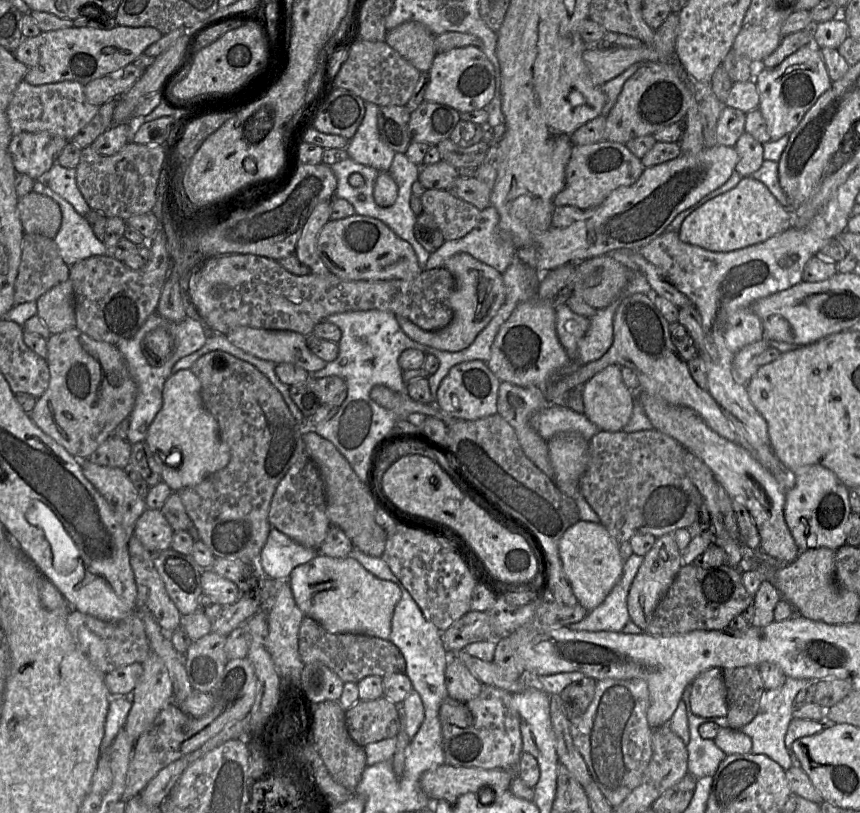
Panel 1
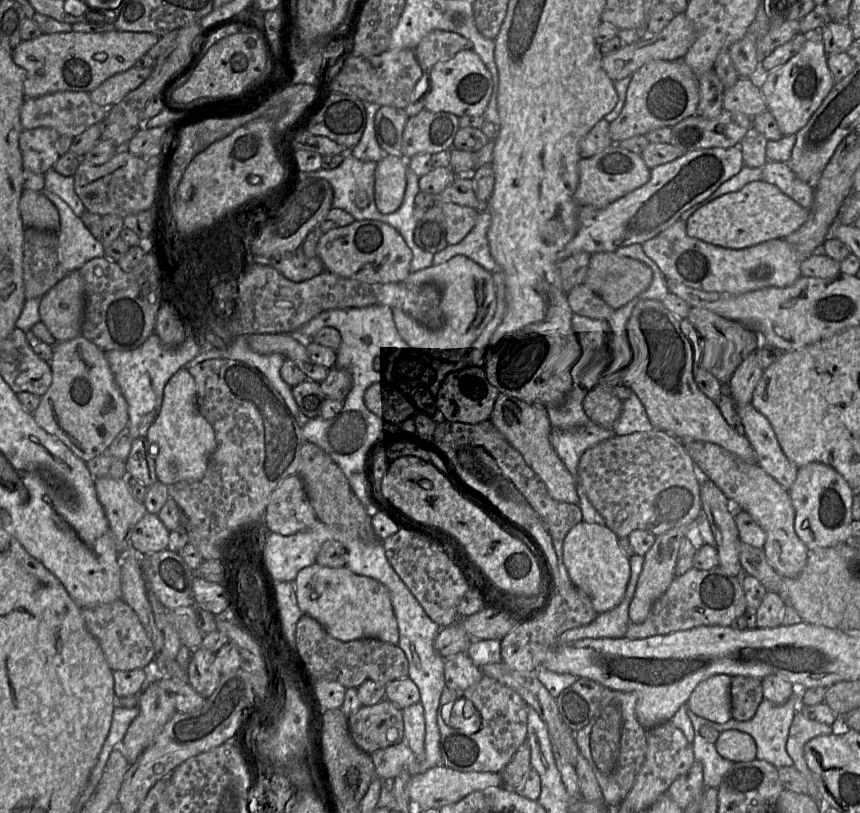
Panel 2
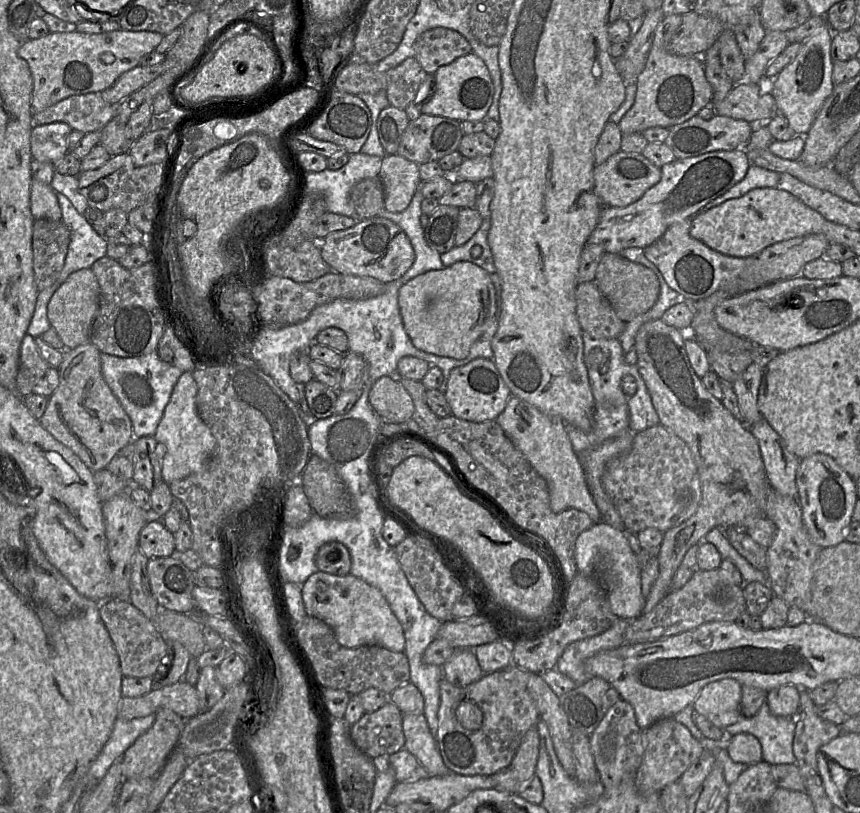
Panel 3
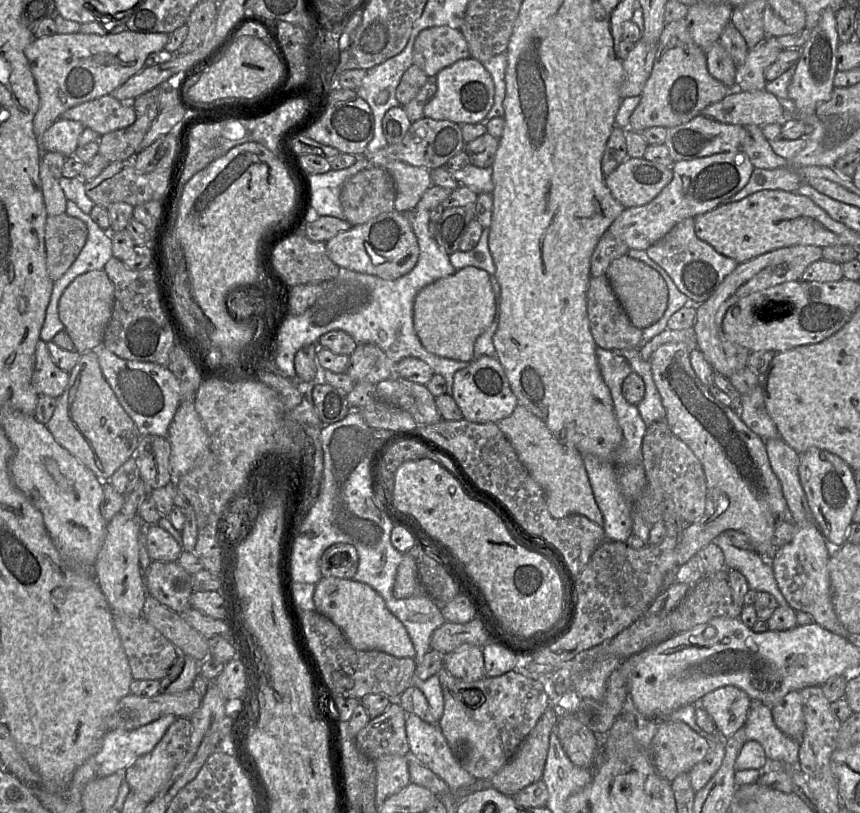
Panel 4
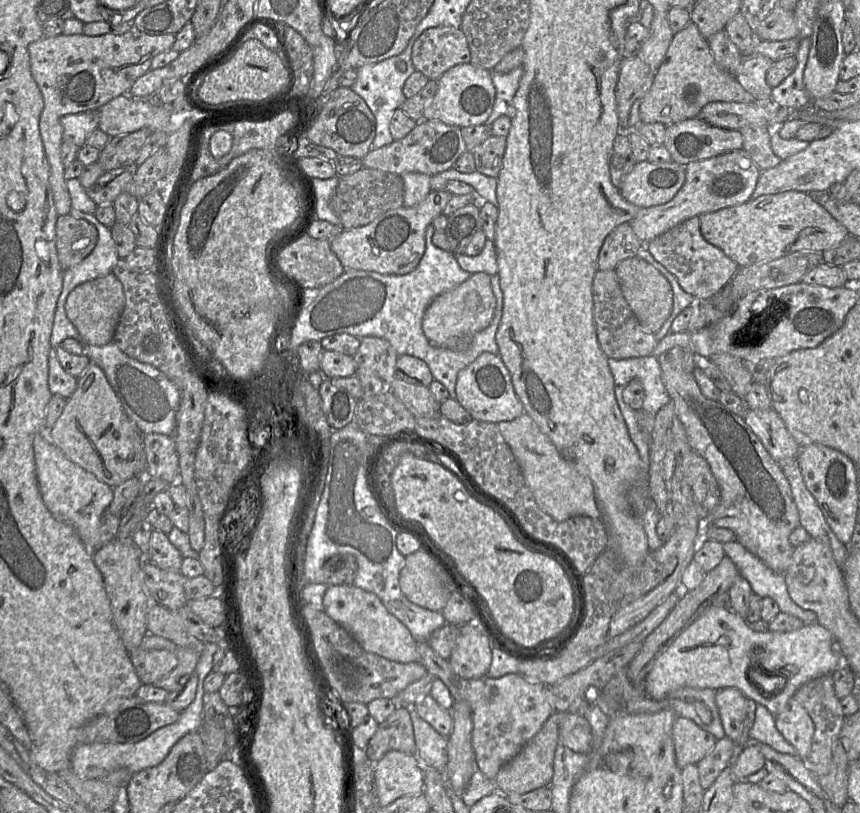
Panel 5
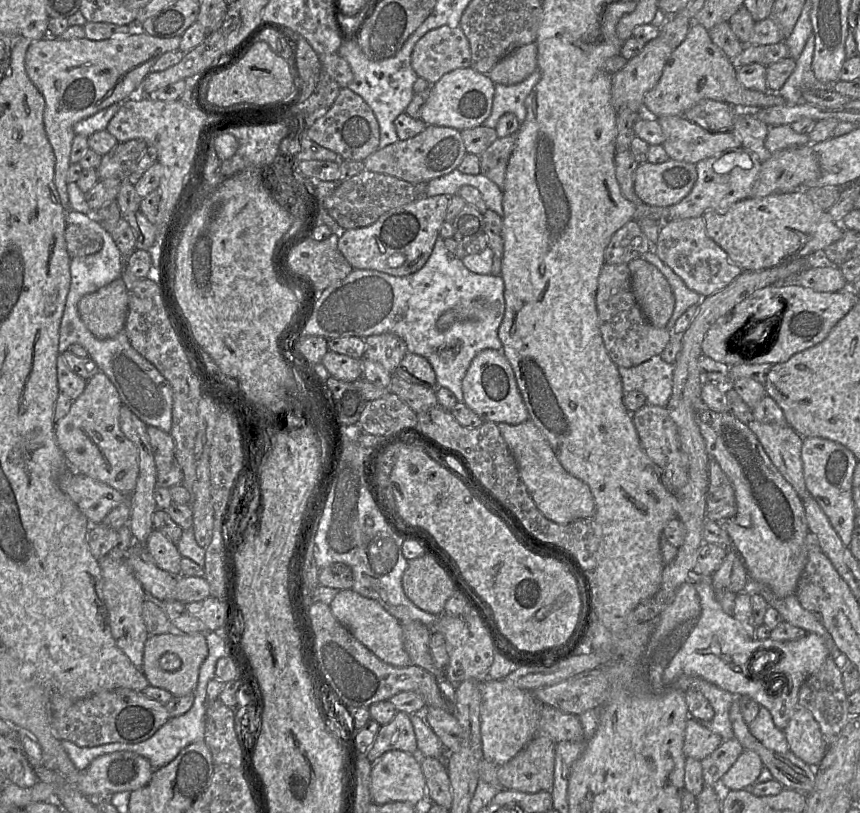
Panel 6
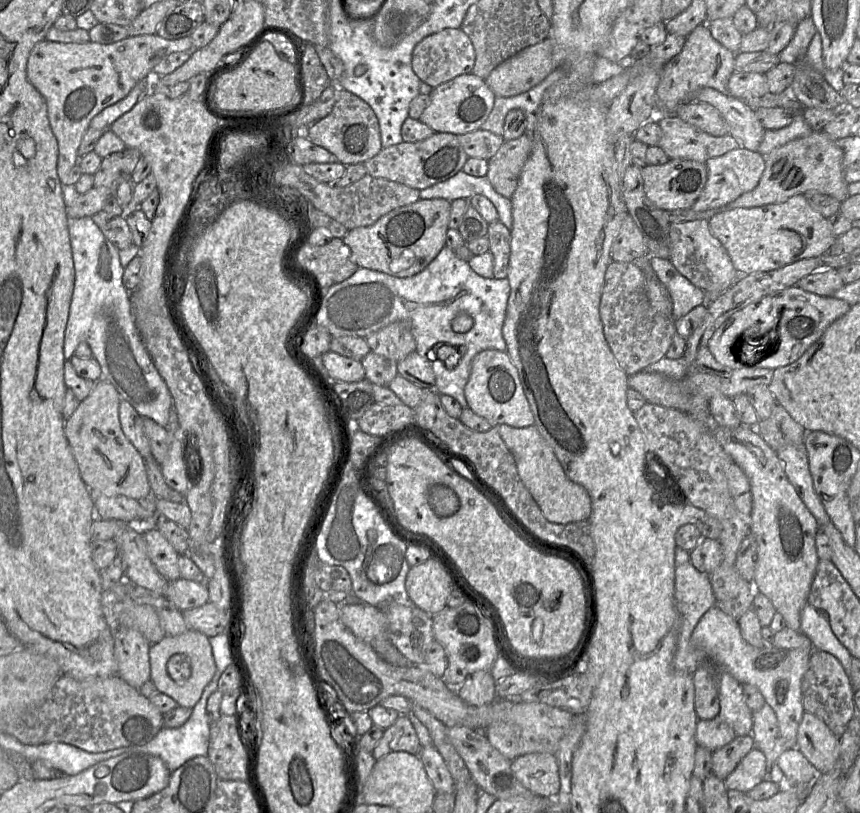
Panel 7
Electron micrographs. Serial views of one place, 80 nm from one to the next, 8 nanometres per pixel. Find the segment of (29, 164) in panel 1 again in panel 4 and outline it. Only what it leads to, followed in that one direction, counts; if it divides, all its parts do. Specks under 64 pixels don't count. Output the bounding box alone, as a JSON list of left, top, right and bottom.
[39,118,85,157]

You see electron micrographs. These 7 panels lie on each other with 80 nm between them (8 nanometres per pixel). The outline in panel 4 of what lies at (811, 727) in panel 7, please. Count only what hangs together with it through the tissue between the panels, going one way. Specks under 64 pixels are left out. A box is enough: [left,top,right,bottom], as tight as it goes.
[771,691,805,742]

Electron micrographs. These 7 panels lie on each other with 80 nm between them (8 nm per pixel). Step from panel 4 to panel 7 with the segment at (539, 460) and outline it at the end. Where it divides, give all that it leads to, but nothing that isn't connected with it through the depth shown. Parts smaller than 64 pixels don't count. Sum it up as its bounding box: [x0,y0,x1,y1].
[492,424,591,524]

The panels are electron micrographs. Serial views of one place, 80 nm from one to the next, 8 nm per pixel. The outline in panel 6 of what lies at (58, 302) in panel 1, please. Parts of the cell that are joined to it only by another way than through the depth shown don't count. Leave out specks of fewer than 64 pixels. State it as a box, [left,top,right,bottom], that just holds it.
[77,278,128,339]

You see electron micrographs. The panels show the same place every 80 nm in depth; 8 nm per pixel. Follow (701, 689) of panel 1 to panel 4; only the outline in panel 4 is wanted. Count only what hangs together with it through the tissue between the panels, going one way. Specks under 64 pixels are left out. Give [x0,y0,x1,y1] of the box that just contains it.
[699,686,751,737]

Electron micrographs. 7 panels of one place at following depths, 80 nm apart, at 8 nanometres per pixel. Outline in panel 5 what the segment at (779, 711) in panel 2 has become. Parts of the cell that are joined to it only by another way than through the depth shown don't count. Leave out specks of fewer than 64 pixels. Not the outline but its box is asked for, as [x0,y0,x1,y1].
[749,704,798,756]

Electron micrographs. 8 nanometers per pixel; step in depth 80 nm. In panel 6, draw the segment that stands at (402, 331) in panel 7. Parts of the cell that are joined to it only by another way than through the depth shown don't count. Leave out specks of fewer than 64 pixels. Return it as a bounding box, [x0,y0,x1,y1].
[361,333,408,374]

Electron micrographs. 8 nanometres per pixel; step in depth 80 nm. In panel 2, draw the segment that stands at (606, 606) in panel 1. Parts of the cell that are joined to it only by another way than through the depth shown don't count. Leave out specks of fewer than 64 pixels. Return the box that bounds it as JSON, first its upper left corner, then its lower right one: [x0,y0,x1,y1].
[559,556,644,645]

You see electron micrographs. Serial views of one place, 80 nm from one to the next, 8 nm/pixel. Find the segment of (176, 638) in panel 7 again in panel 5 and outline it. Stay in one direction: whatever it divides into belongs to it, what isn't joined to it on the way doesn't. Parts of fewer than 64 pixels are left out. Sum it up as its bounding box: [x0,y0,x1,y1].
[129,634,200,691]

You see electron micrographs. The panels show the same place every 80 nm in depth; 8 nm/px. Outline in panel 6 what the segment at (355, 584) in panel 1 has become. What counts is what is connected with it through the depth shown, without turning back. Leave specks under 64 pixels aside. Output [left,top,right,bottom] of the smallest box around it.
[329,589,415,667]

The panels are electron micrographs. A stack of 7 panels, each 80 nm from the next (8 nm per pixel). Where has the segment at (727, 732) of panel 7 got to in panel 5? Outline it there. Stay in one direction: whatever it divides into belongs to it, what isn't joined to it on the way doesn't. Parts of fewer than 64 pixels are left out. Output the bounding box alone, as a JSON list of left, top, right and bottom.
[672,717,717,769]

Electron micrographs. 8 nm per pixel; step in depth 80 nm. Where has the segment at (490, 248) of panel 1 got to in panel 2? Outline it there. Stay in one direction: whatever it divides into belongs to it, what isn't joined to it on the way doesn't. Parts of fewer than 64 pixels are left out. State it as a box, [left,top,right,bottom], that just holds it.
[433,208,501,275]

